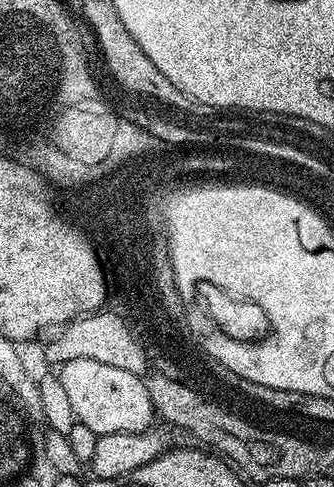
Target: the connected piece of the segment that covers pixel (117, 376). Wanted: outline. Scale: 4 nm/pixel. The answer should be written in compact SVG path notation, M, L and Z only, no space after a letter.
M70 359L58 368L57 374L73 404L76 420L87 425L96 435L141 433L152 426L151 398L147 384L140 376L88 359Z

